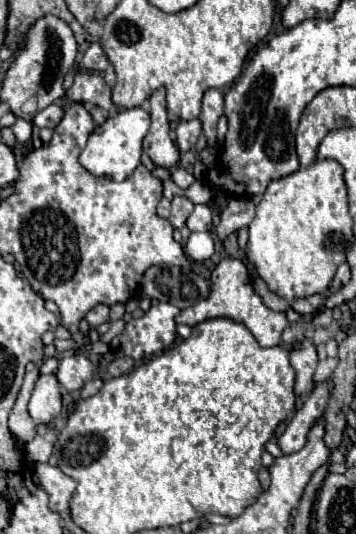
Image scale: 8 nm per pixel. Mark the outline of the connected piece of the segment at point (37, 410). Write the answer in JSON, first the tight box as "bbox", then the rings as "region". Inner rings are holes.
{"bbox":[28,375,62,425],"region":[[[40,375],[28,403],[30,417],[40,425],[50,423],[60,411],[62,411],[62,395],[56,375]]]}

